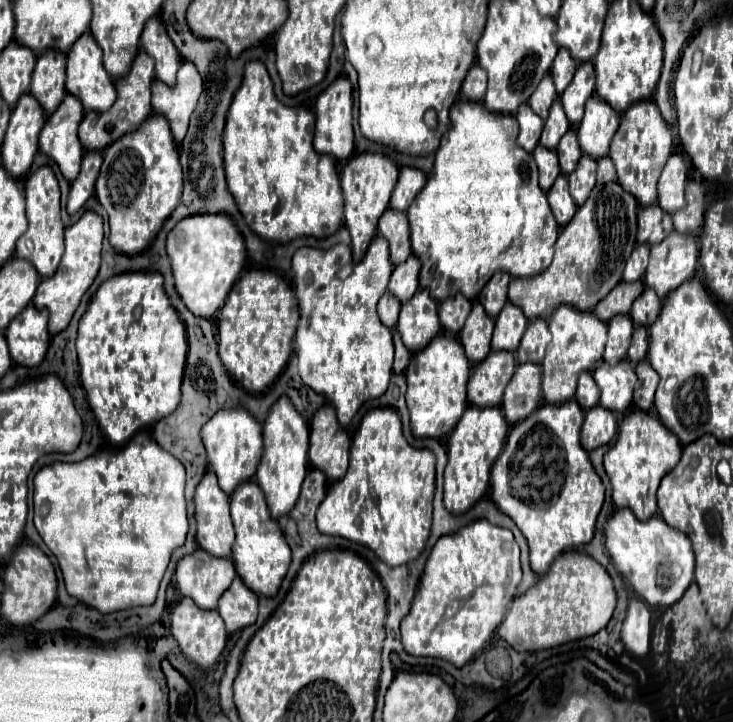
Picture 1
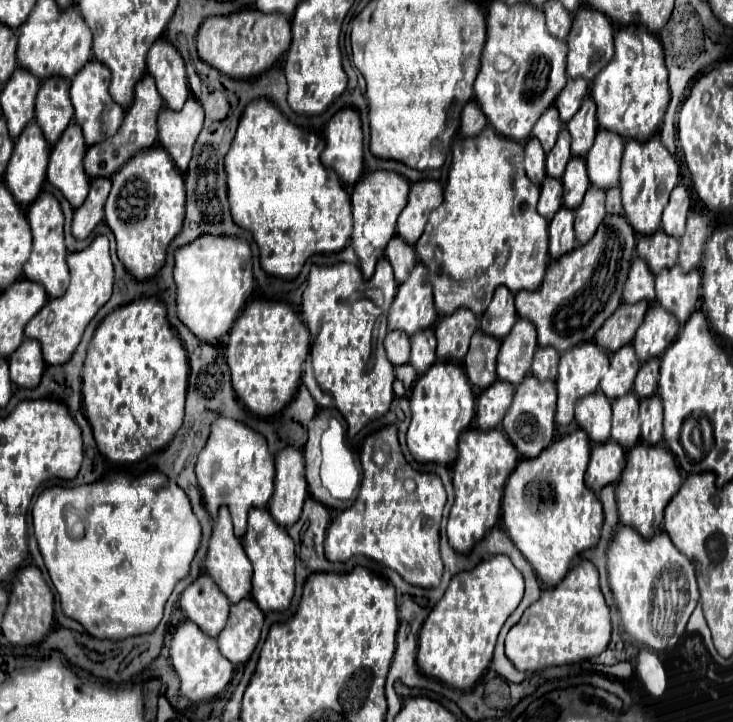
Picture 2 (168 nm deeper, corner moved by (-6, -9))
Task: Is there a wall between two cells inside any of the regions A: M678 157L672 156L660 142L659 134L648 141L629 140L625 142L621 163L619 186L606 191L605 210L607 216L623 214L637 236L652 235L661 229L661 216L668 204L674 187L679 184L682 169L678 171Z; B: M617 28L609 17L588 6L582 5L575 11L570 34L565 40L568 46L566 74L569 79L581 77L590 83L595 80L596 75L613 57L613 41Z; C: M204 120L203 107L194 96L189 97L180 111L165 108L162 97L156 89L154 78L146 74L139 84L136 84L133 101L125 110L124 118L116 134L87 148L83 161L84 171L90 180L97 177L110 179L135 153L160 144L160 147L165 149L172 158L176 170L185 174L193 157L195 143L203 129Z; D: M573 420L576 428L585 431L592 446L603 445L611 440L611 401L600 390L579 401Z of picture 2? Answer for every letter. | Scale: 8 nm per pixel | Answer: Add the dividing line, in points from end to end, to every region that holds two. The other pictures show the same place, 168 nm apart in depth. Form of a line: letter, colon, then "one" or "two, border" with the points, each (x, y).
A: two, border (619, 186), (620, 200), (623, 213)
B: one
C: two, border (163, 106), (157, 112), (156, 118), (157, 143)
D: one

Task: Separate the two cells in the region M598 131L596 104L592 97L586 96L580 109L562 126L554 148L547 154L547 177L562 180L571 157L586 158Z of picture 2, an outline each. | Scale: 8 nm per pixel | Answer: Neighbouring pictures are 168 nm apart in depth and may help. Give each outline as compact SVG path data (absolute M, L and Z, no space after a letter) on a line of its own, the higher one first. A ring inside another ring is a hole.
M586 96L575 115L564 124L571 135L571 153L573 157L586 158L592 148L599 125L596 120L596 104L592 97Z
M564 125L558 135L558 140L554 144L554 148L548 152L546 157L547 177L562 180L571 157L571 135Z

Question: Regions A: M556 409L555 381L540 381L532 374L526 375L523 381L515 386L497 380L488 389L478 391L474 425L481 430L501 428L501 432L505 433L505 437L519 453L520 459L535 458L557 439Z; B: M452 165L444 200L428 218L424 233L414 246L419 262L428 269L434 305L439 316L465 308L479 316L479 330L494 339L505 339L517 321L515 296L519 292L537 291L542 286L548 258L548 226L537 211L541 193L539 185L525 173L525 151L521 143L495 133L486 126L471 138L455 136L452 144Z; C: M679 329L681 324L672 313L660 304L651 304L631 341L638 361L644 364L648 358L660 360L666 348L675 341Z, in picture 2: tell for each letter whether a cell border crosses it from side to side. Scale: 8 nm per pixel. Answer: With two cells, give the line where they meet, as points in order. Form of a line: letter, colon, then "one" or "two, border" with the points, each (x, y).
A: two, border (515, 386), (511, 403), (500, 421), (501, 427)
B: two, border (514, 296), (506, 287), (500, 286), (493, 293), (489, 304), (479, 316)
C: one

